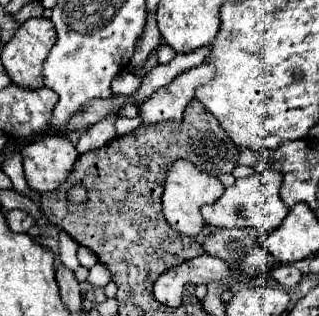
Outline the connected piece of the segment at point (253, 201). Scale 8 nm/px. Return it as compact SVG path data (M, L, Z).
M265 171L265 173L251 173L249 177L237 179L233 185L227 185L223 195L211 203L201 207L201 215L207 225L215 227L257 227L263 233L275 229L279 221L287 215L289 207L283 205L279 197L281 187L281 173L279 171Z

